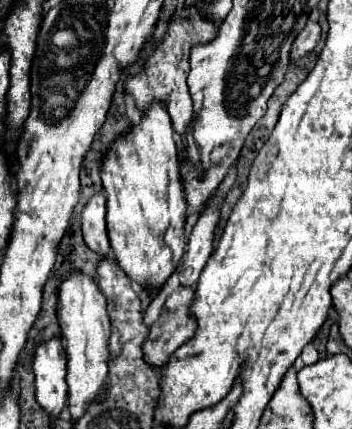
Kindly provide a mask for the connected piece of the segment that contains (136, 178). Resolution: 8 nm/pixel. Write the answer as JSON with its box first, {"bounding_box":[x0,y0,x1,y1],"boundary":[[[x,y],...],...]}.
{"bounding_box":[82,106,188,290],"boundary":[[[162,106],[146,110],[140,126],[132,128],[110,146],[102,162],[102,184],[106,198],[104,194],[94,194],[82,212],[84,242],[102,258],[110,254],[112,246],[116,264],[132,282],[136,282],[142,290],[160,290],[162,284],[176,272],[178,262],[184,256],[188,208],[172,122]]]}

